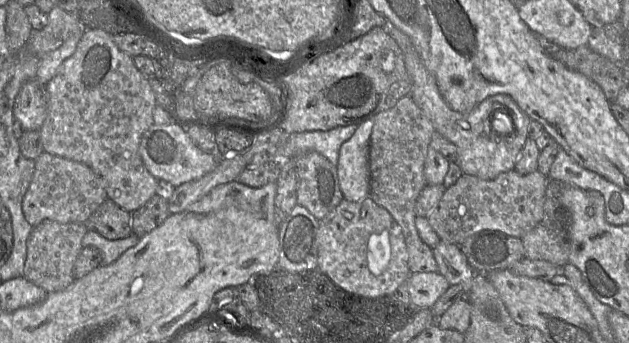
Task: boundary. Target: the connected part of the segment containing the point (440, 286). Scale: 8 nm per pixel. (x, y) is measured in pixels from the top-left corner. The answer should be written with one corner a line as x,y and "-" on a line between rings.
437,272
411,273
408,277
410,302
416,309
431,309
450,284

